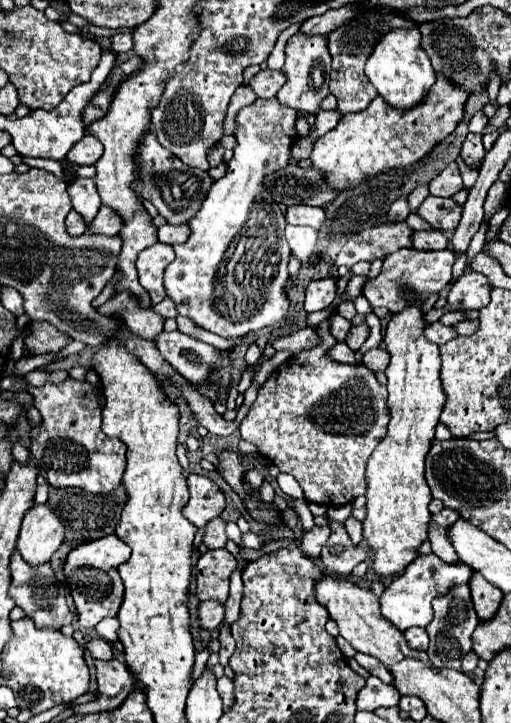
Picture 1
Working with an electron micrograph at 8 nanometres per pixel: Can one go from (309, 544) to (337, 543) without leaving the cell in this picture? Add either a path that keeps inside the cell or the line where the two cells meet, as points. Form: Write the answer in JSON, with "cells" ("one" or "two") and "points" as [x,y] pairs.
{"cells":"two","points":[[319,561],[322,548],[324,547],[324,544],[326,544],[326,542],[328,541],[328,538],[331,534],[331,528],[329,525]]}

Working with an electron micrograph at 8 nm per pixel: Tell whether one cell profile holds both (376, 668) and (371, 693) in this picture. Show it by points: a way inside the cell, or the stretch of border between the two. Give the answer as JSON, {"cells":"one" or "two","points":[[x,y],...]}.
{"cells":"two","points":[[371,675],[377,676],[378,678],[380,678],[380,680],[382,680],[382,682],[387,682],[388,684],[393,683]]}

